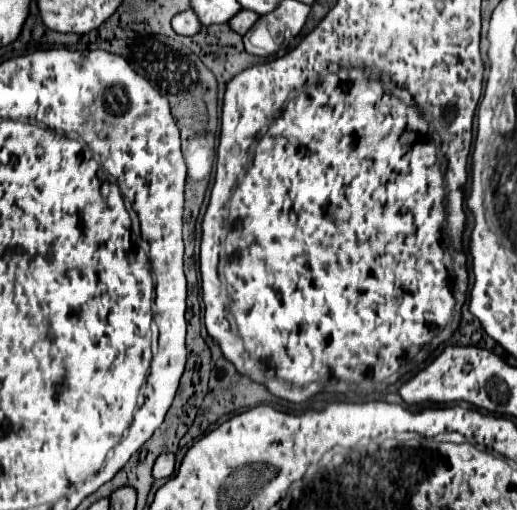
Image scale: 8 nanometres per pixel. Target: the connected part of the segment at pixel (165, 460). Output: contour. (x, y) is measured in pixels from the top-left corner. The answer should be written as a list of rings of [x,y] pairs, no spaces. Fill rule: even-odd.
[[[163,453],[163,455],[159,455],[159,459],[155,461],[155,467],[153,467],[153,477],[155,477],[155,479],[171,477],[173,471],[175,471],[175,455],[173,455],[173,453]]]

